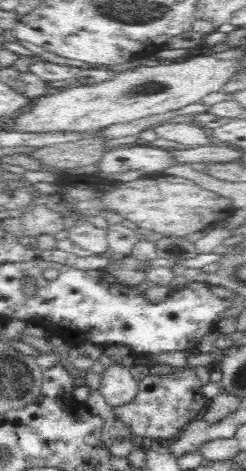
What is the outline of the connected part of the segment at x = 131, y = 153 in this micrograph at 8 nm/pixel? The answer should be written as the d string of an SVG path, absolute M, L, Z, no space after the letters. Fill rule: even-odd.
M135 146L135 148L108 148L99 161L99 170L105 174L119 174L130 168L141 170L146 176L161 174L166 168L179 165L167 150Z

